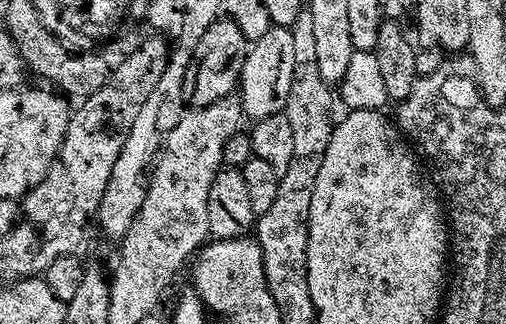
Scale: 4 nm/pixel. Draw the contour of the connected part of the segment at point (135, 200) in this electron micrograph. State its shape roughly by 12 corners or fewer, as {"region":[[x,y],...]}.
{"region":[[171,48],[121,148],[97,222],[122,240],[187,109],[196,50]]}

